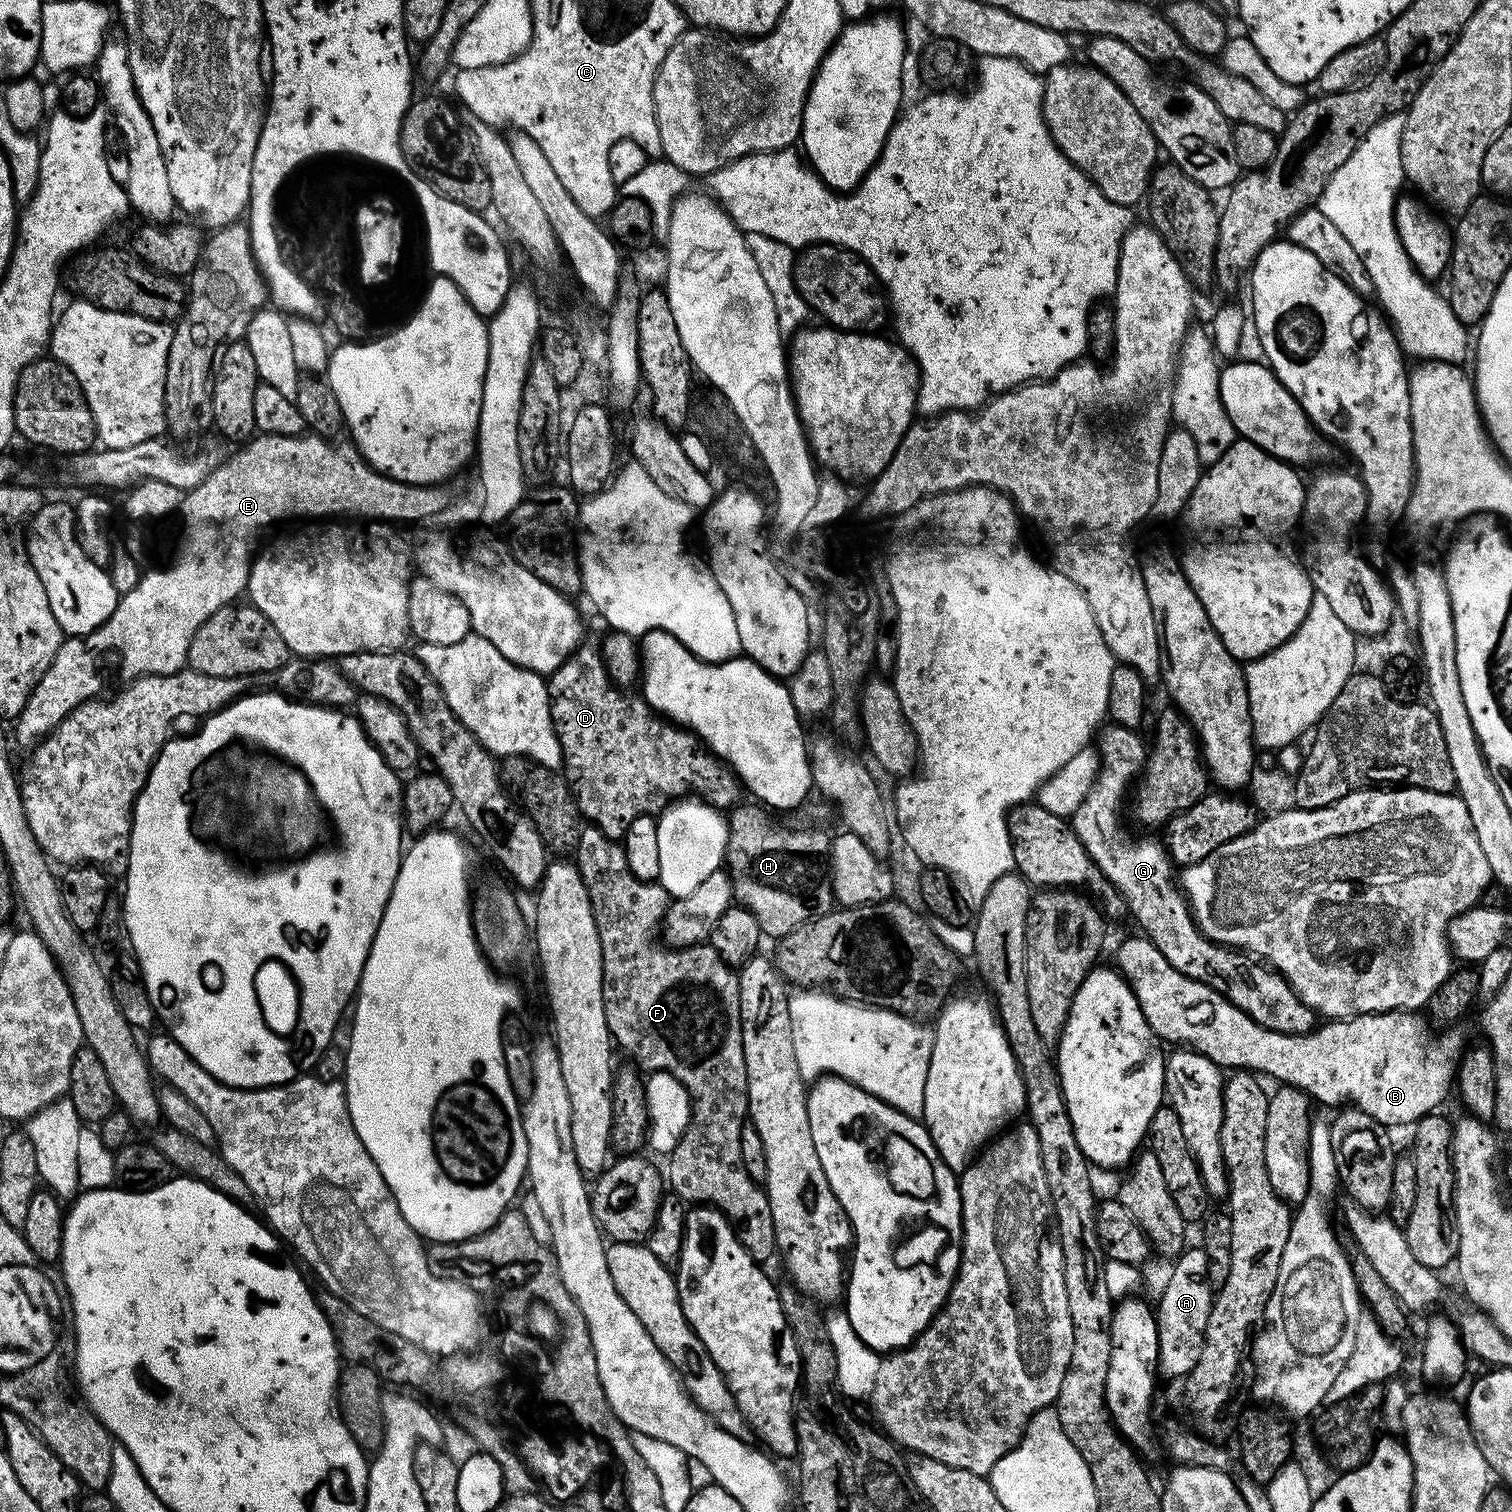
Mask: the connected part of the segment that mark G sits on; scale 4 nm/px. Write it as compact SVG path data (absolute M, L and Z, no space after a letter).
M1115 722L1109 725L1109 728L1101 727L1098 732L1100 772L1096 782L1070 817L1074 834L1088 851L1089 858L1104 879L1124 897L1130 916L1132 912L1133 918L1140 923L1139 931L1179 973L1225 993L1232 1004L1267 1029L1292 1035L1313 1031L1315 1012L1302 1003L1279 972L1266 966L1250 965L1245 953L1217 944L1200 931L1174 879L1174 872L1172 876L1172 857L1163 843L1152 836L1144 836L1140 841L1128 841L1120 825L1119 812L1134 778L1141 775L1146 759L1146 744L1140 741L1139 731L1124 728Z

